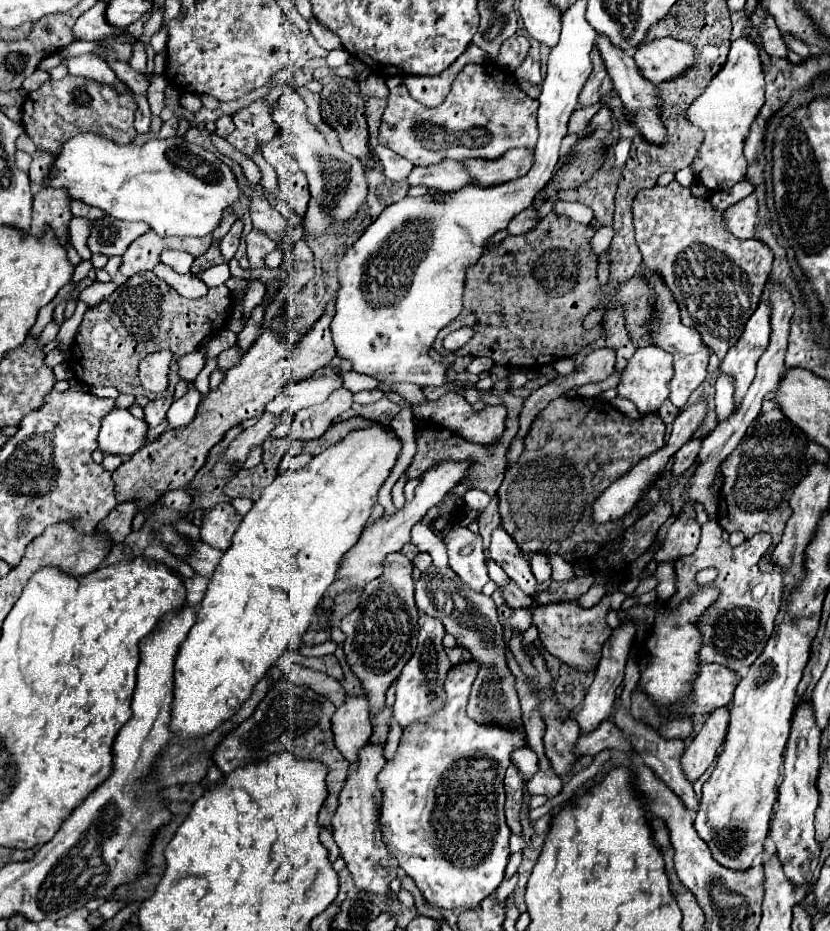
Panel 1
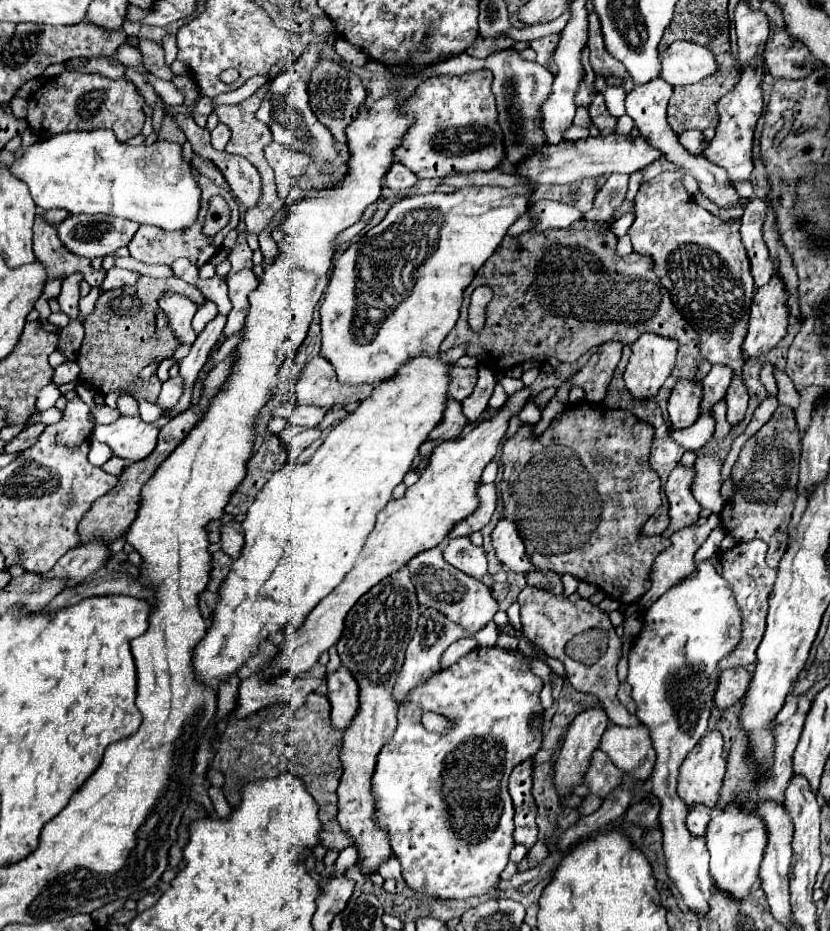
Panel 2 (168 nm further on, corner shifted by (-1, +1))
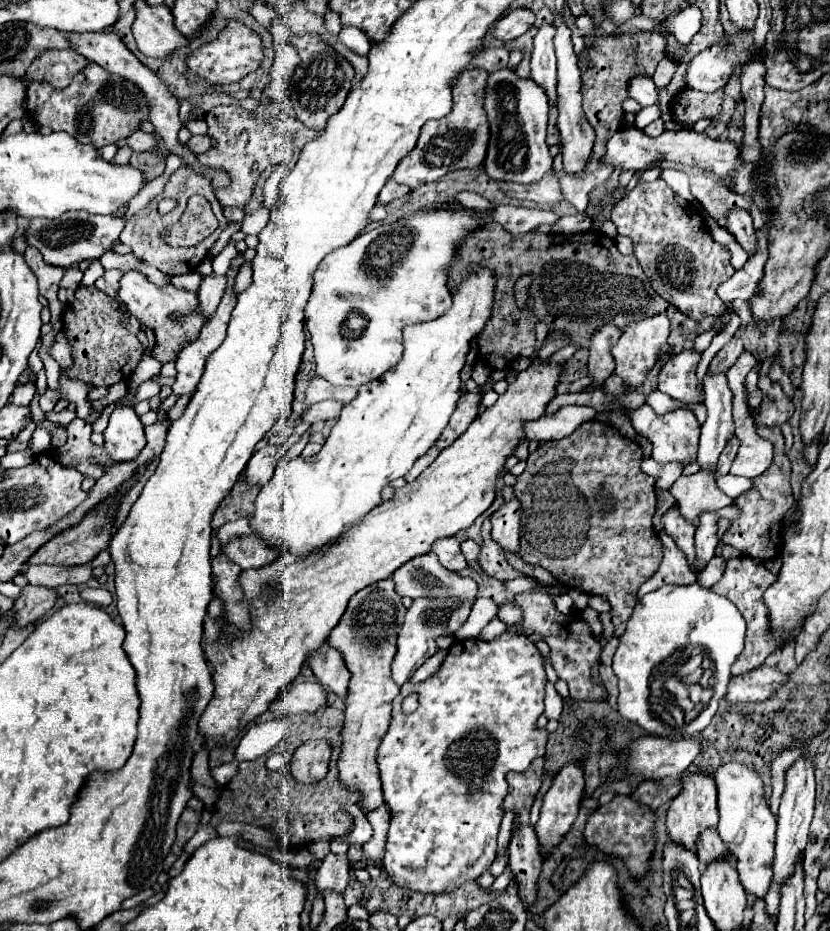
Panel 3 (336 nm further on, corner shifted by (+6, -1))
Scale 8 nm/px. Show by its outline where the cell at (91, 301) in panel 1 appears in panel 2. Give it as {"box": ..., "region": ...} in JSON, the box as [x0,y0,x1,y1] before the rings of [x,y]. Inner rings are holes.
{"box":[101,268,139,290],"region":[[[111,268],[101,284],[101,290],[111,290],[111,288],[123,288],[123,286],[135,286],[139,280],[139,272],[123,270],[123,268]]]}

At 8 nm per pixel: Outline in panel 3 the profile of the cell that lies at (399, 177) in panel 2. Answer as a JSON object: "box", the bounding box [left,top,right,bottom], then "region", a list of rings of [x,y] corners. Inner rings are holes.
{"box":[378,178,410,204],"region":[[[392,178],[386,182],[386,186],[382,188],[382,192],[380,192],[380,196],[378,196],[378,202],[380,204],[388,204],[388,202],[392,202],[392,200],[396,200],[396,198],[402,198],[402,196],[406,196],[410,192],[410,188],[406,188],[406,184],[398,184],[398,182],[394,182]]]}

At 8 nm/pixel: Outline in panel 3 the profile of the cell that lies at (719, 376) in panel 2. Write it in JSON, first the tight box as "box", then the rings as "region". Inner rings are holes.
{"box":[708,336,744,374],"region":[[[734,336],[710,362],[708,366],[708,374],[726,374],[726,370],[730,370],[730,366],[738,360],[738,356],[744,352],[744,344],[738,336]]]}

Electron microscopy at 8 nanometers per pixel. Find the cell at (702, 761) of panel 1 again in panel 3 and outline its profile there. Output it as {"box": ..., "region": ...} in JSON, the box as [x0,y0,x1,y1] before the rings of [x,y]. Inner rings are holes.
{"box":[666,770,718,850],"region":[[[688,770],[688,772],[684,772],[684,776],[680,778],[680,784],[682,784],[682,792],[670,802],[666,828],[668,828],[670,840],[680,842],[686,848],[694,850],[694,842],[696,842],[698,834],[704,828],[718,824],[718,804],[716,804],[718,792],[714,788],[714,778],[706,770],[696,770],[696,772]]]}

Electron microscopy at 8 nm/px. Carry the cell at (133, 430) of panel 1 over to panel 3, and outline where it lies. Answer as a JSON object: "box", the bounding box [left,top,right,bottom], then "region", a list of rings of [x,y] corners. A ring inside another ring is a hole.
{"box":[104,408,146,462],"region":[[[116,408],[110,416],[108,428],[104,430],[104,448],[114,462],[134,460],[146,444],[144,424],[136,416],[134,408]]]}

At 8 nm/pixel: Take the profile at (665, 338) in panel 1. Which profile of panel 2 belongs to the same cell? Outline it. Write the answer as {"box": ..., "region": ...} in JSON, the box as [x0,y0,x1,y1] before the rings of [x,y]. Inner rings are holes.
{"box":[669,382,703,430],"region":[[[677,382],[671,398],[669,398],[669,428],[683,430],[697,422],[699,404],[703,398],[701,384],[695,382]]]}

